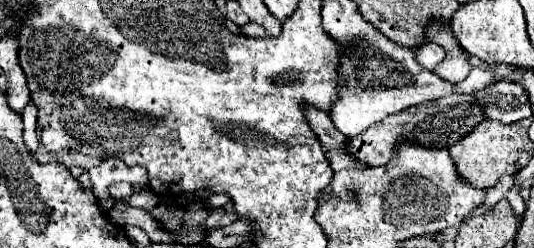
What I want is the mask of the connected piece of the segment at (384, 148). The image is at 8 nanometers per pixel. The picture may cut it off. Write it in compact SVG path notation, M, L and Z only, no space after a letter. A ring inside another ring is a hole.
M471 94L451 96L451 98L439 98L431 100L431 104L419 104L415 108L409 108L407 112L401 112L399 116L389 116L387 120L373 124L365 132L347 138L347 150L351 156L367 166L383 166L391 158L395 140L399 136L407 136L407 140L417 140L419 144L431 144L437 148L447 148L447 144L453 144L455 140L461 140L469 128L475 128L483 120L483 112L479 112L479 104L471 100Z

